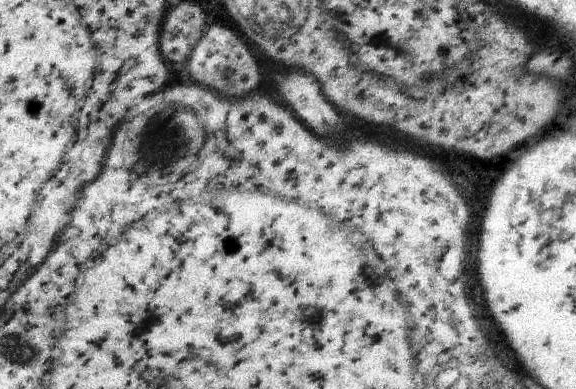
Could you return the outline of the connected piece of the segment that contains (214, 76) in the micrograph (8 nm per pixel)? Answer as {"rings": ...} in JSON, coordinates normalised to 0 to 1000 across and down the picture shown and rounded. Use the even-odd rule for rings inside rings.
{"rings":[[[359,62],[359,82],[352,82],[352,103],[345,103],[345,113],[339,113],[339,129],[321,175],[325,175],[325,190],[332,206],[339,206],[359,226],[370,226],[398,252],[425,247],[425,242],[439,237],[443,226],[450,226],[450,216],[453,216],[450,159],[446,159],[446,149],[439,159],[439,139],[429,123],[422,93],[415,87],[415,103],[411,103],[411,82],[401,77],[398,67],[384,67],[384,62]]]}

